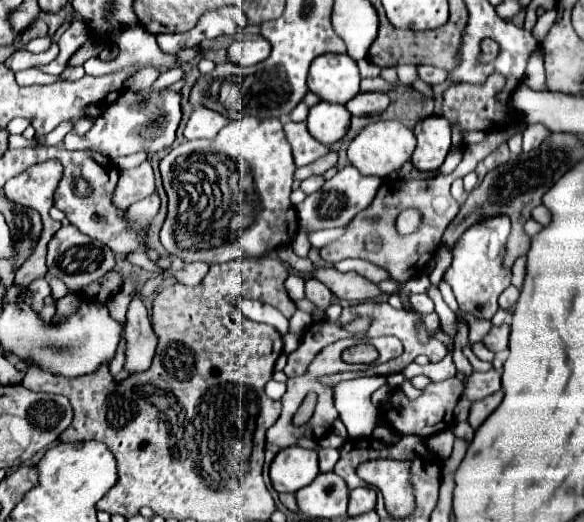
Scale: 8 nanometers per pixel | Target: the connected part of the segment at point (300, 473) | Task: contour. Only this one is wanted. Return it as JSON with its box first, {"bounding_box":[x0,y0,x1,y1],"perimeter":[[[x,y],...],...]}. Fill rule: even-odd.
{"bounding_box":[270,446,318,492],"perimeter":[[[302,446],[282,448],[270,464],[270,480],[276,492],[296,492],[308,486],[318,474],[316,450],[306,450]]]}

